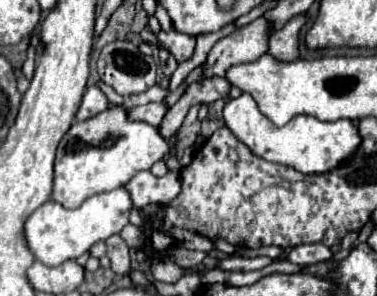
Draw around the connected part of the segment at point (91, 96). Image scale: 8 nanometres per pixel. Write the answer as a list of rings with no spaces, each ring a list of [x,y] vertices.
[[[88,87],[86,93],[84,93],[84,97],[82,97],[82,105],[80,105],[78,113],[76,113],[76,119],[80,119],[80,121],[92,119],[92,117],[96,117],[98,113],[106,111],[108,107],[110,107],[110,101],[108,101],[108,97],[102,93],[102,89],[98,89],[98,87]]]

